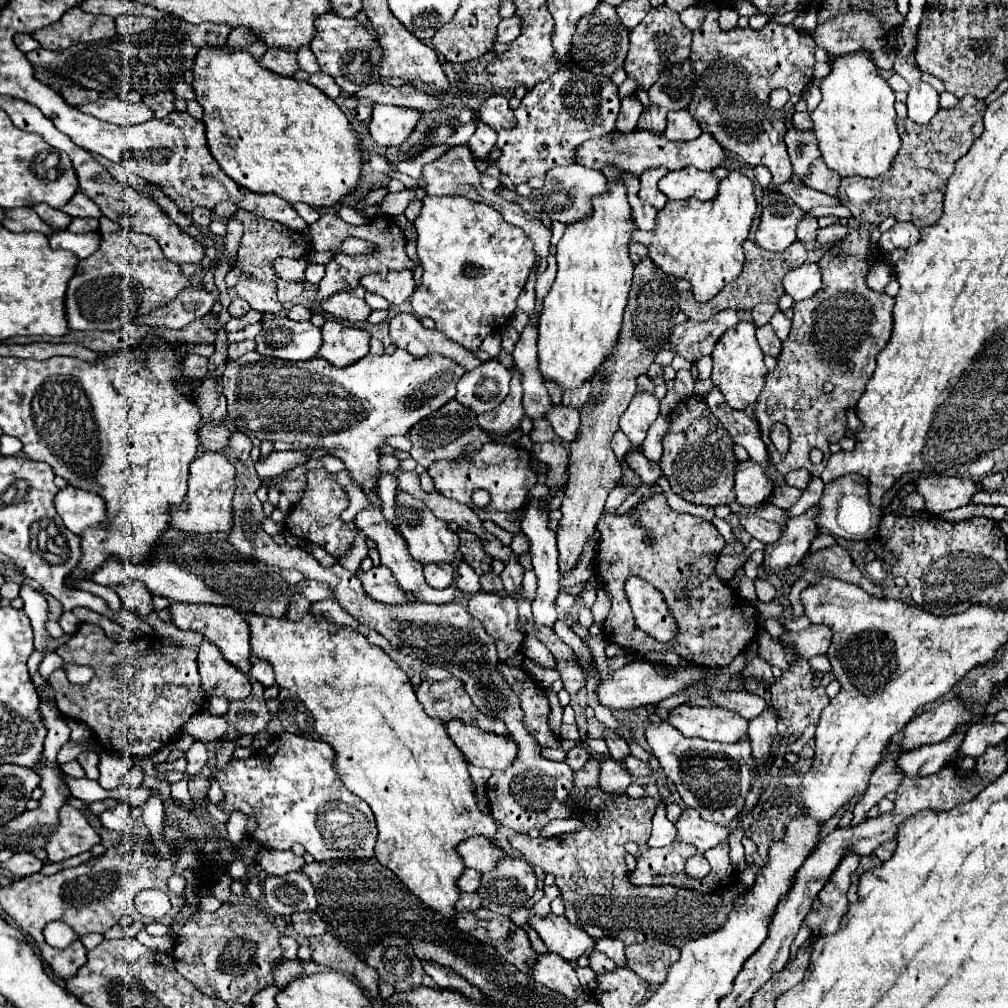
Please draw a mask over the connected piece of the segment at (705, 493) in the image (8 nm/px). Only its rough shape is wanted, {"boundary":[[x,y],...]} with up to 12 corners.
{"boundary":[[692,395],[670,413],[660,467],[676,495],[734,501],[734,441]]}

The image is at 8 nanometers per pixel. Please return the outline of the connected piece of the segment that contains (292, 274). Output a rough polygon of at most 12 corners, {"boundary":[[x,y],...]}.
{"boundary":[[308,253],[304,255],[296,263],[274,261],[276,273],[290,281],[304,281],[304,269],[308,267]]}

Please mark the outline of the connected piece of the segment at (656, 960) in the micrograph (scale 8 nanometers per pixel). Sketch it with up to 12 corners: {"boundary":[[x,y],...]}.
{"boundary":[[656,939],[628,945],[628,967],[650,985],[666,981],[680,949]]}

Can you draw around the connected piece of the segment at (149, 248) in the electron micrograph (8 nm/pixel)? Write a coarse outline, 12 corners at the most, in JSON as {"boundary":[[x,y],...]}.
{"boundary":[[102,233],[66,289],[74,331],[116,331],[190,283],[154,237]]}

